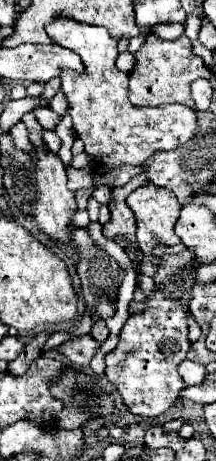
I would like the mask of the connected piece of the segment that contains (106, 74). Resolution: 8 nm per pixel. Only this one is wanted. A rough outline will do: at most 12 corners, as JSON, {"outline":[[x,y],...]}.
{"outline":[[56,20],[46,32],[86,76],[62,72],[74,132],[96,166],[176,150],[198,118],[140,108],[106,28]]}

